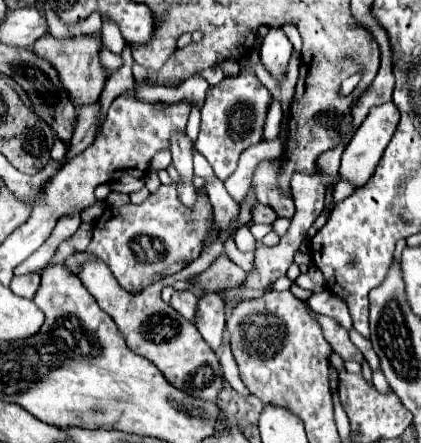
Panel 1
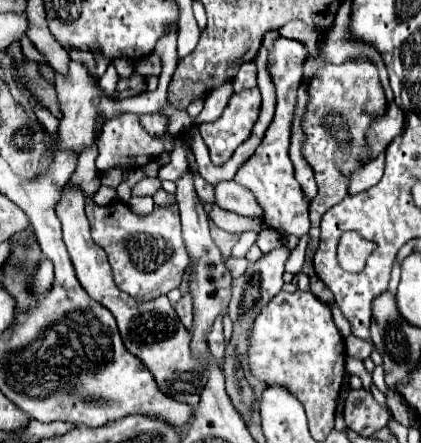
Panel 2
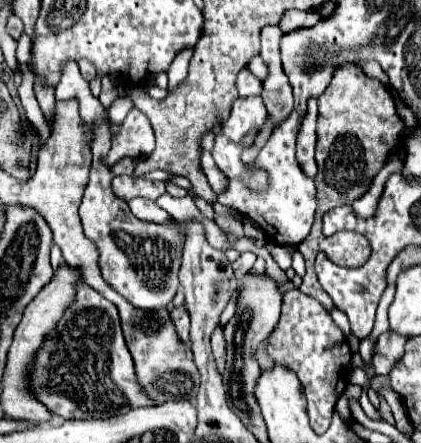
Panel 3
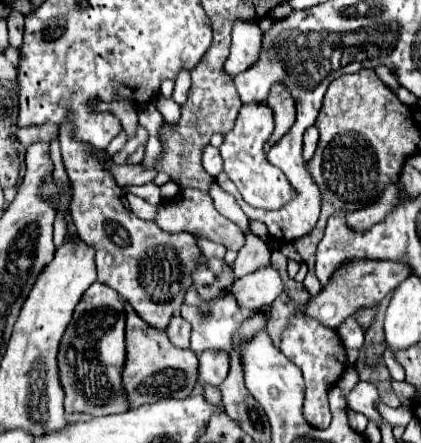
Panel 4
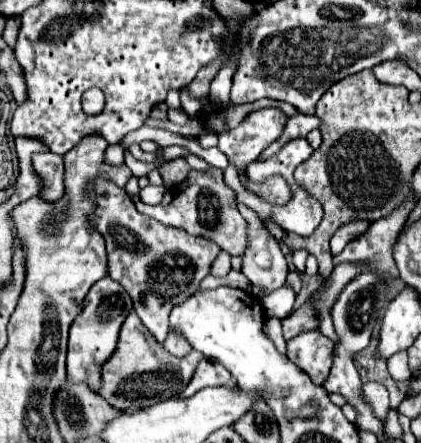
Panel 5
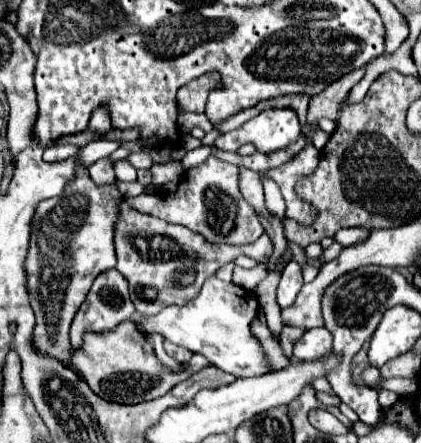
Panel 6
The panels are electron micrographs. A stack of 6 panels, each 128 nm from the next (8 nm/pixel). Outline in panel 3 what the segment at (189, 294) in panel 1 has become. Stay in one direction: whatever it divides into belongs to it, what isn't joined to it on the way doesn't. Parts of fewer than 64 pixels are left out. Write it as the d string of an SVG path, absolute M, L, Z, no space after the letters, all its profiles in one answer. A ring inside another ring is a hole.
M178 306L172 310L172 320L174 320L174 326L178 330L178 336L182 338L182 342L188 342L188 330L190 330L190 318L188 318L188 312L184 306Z

